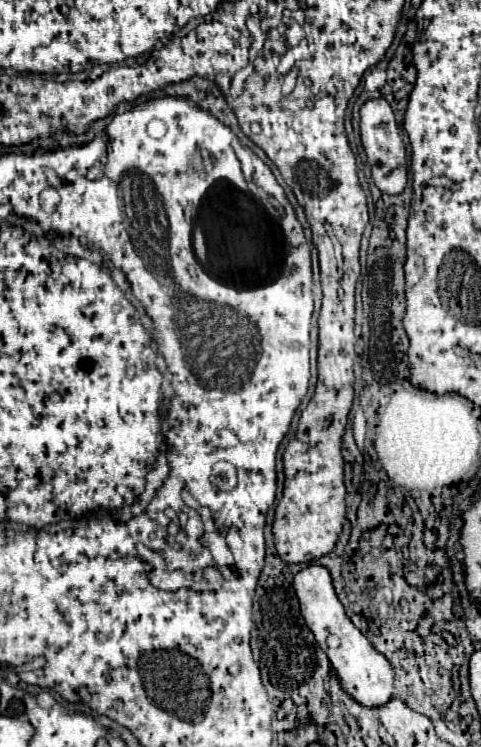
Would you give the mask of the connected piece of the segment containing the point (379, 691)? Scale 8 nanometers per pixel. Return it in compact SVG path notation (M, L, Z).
M311 564L295 576L293 588L301 604L301 614L321 650L329 656L343 690L363 706L381 706L389 702L393 696L393 666L345 614L345 608L335 594L329 570L321 564Z

